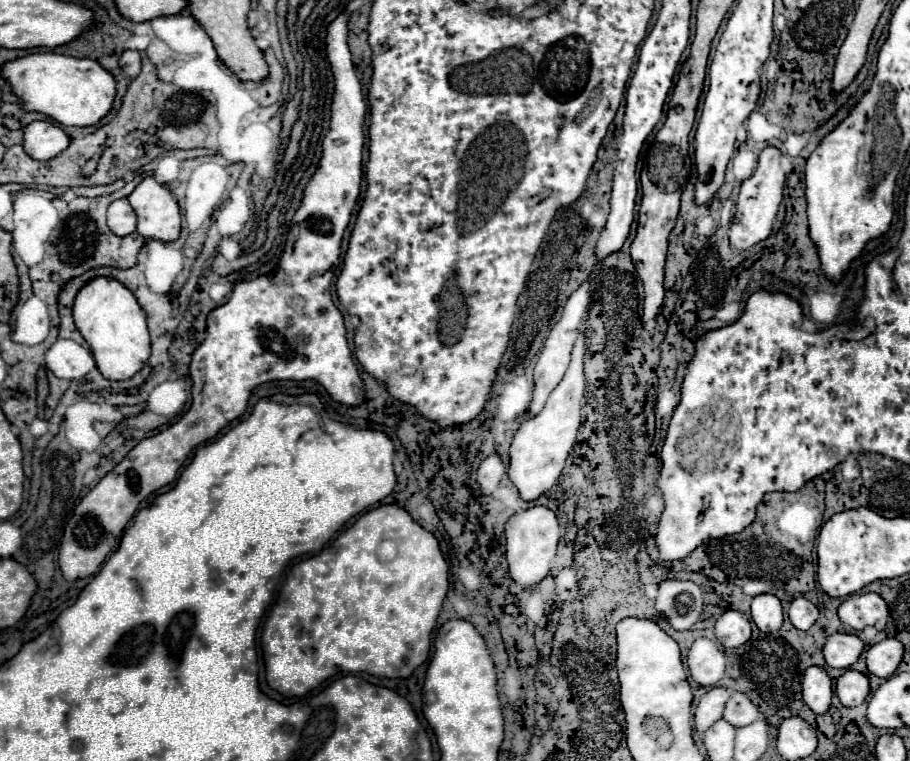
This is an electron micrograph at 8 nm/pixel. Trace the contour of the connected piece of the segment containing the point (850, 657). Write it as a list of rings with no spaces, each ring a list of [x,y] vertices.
[[[832,634],[828,636],[822,648],[822,654],[830,668],[846,670],[858,660],[862,650],[864,650],[864,644],[856,634]]]

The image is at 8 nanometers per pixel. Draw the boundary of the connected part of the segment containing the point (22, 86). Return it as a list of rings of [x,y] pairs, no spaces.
[[[38,52],[4,64],[2,76],[22,98],[26,110],[42,112],[64,126],[96,126],[110,114],[116,98],[114,76],[96,60],[72,58],[54,52]]]

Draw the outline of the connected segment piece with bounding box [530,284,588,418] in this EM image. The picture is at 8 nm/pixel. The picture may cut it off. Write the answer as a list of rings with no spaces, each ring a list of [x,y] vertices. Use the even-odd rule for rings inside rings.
[[[582,284],[566,302],[564,306],[564,314],[562,314],[562,320],[552,328],[550,336],[546,338],[546,344],[538,356],[538,362],[534,366],[534,400],[532,400],[532,406],[530,406],[530,418],[534,418],[542,406],[546,404],[546,398],[550,396],[550,392],[558,386],[558,382],[564,378],[566,370],[568,370],[568,364],[570,364],[570,352],[572,352],[572,346],[574,346],[574,338],[578,336],[578,326],[584,318],[584,310],[588,306],[588,284]]]

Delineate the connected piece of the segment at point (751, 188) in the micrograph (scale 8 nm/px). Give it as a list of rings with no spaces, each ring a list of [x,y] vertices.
[[[768,146],[762,150],[760,160],[758,160],[758,168],[754,170],[754,174],[742,182],[742,190],[738,196],[738,210],[736,216],[730,224],[730,248],[734,252],[744,252],[750,250],[752,246],[756,246],[758,242],[766,240],[772,234],[772,226],[778,214],[778,206],[782,202],[782,190],[784,190],[784,170],[780,166],[780,150],[774,146]]]

